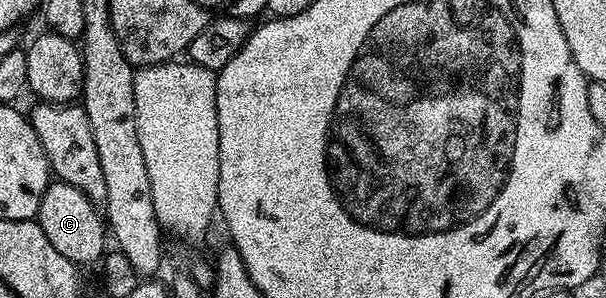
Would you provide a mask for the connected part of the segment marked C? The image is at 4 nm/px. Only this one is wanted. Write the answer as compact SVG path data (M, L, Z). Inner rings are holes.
M60 181L50 182L49 187L43 193L43 201L39 203L35 220L47 233L47 241L55 245L58 253L63 253L67 261L84 265L93 263L106 254L105 239L107 243L107 223L102 212L92 203L88 197L75 185L67 185Z

